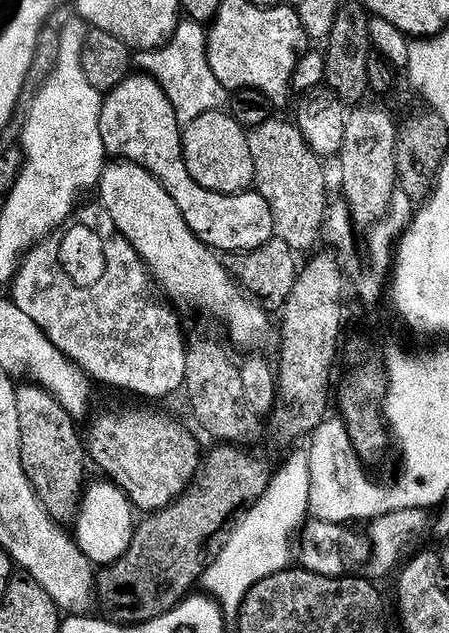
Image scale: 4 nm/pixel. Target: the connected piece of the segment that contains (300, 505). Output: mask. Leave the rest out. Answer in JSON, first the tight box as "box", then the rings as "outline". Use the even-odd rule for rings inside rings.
{"box":[201,462,310,612],"outline":[[[303,462],[291,463],[280,471],[278,468],[267,492],[238,520],[237,526],[230,532],[231,540],[224,545],[223,552],[207,564],[201,580],[202,590],[216,600],[224,612],[238,612],[247,595],[261,581],[292,566],[291,542],[294,539],[296,542],[310,515],[310,466]]]}

